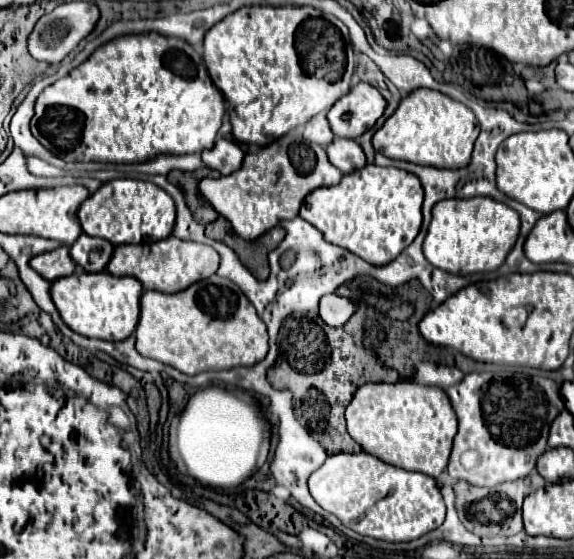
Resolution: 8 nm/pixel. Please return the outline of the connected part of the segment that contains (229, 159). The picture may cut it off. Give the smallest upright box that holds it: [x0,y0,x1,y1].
[202,138,244,174]

